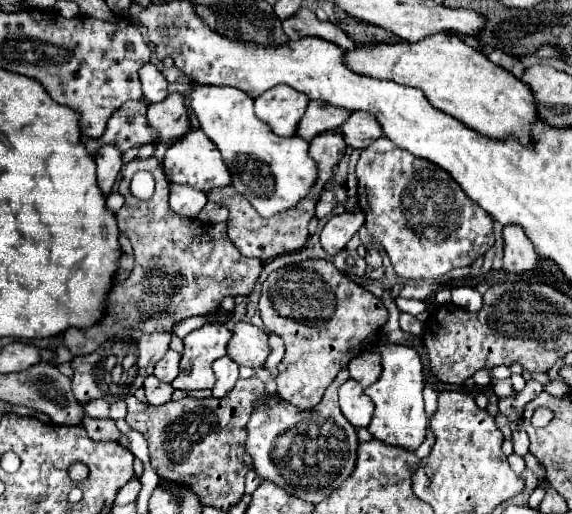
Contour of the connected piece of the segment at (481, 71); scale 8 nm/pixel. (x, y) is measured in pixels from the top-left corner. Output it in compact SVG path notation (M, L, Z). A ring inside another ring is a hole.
M441 32L441 34L433 34L433 36L429 36L421 42L415 42L415 44L399 42L399 44L357 46L355 50L347 52L345 62L351 66L351 70L357 70L365 76L373 76L373 78L379 78L379 80L393 80L397 84L413 86L413 88L423 90L423 94L429 98L429 102L435 108L439 108L445 114L457 118L459 122L463 122L471 130L477 130L481 136L497 138L497 140L515 138L523 146L533 144L533 132L531 130L539 122L539 114L537 114L537 108L535 108L531 88L525 82L521 82L519 78L515 78L509 70L493 64L479 50L467 46L457 36L449 36L449 34Z

